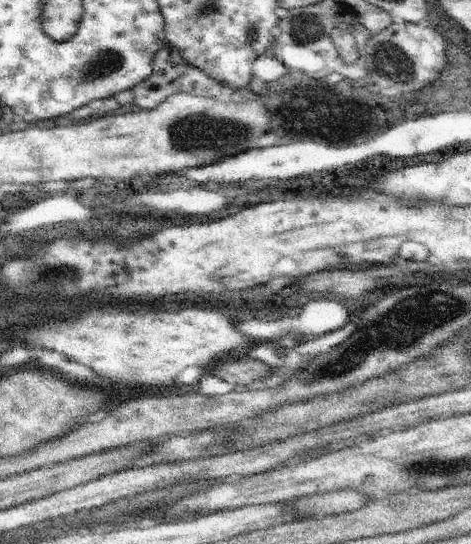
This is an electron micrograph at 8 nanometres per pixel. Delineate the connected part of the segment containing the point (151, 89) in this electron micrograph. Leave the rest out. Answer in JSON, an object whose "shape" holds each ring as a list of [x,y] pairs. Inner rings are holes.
{"shape":[[[166,43],[155,56],[153,75],[139,85],[136,85],[131,91],[134,93],[134,103],[138,105],[140,110],[155,109],[160,102],[166,99],[167,96],[176,93],[193,94],[196,96],[207,96],[208,98],[228,100],[230,91],[222,84],[215,82],[206,73],[200,69],[190,66],[178,49],[172,48]]]}

